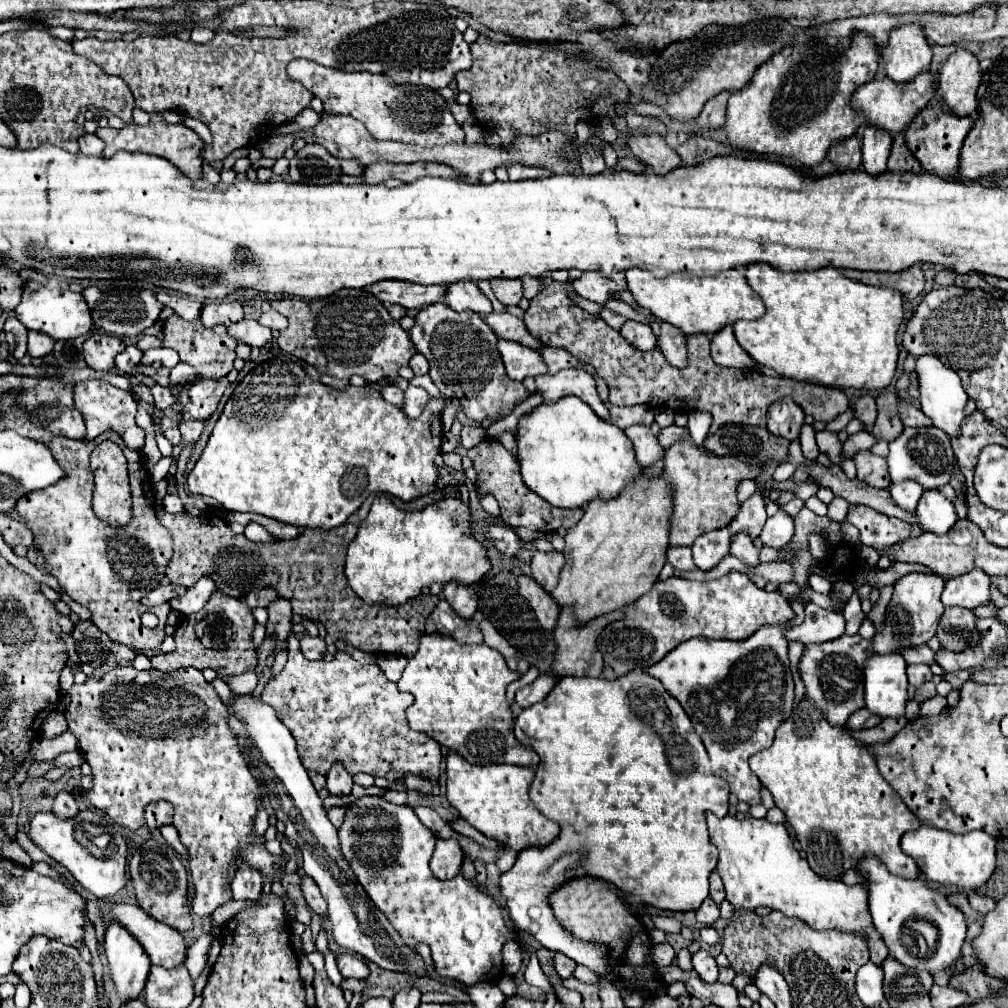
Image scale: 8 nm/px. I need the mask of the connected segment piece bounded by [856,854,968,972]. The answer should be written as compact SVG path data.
M872 854L862 858L856 870L864 878L868 876L870 914L876 930L888 944L892 958L908 968L930 972L950 968L958 960L968 924L964 914L956 906L952 906L944 894L932 890L924 878L906 880L890 874L888 868Z

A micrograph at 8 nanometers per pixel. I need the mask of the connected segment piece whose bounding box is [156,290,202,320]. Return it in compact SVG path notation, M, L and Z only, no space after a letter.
M164 290L158 292L156 298L158 298L164 306L172 308L172 310L174 310L180 318L184 318L184 320L196 320L198 314L200 314L200 308L202 308L200 302L196 302L196 300L188 298L188 296L170 294L170 292L164 292Z

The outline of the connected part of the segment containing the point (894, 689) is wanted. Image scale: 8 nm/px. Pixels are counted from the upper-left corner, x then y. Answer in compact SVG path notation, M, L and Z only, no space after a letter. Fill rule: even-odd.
M872 654L864 664L866 708L882 718L900 718L908 702L906 660L898 654Z

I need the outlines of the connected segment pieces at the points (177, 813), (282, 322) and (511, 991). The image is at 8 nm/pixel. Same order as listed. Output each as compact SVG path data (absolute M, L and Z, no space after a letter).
M118 666L102 680L88 678L86 684L74 684L70 694L70 712L66 710L68 726L78 740L80 754L92 766L94 776L94 788L84 798L130 830L144 826L144 808L148 804L166 800L174 806L174 826L180 842L188 850L190 874L196 886L192 908L198 916L210 916L218 906L232 900L232 888L226 878L230 862L234 860L248 862L264 876L270 876L272 882L282 880L288 856L270 854L264 848L266 840L254 838L254 818L260 804L258 784L228 726L228 708L204 680L202 672L180 670L180 674L164 674L160 670L140 672L132 666Z
M276 310L264 312L264 314L258 318L258 322L260 322L262 326L268 326L270 330L284 330L284 328L288 326L288 320L286 320L282 314L278 314Z
M510 974L500 976L500 980L498 980L498 988L502 990L502 994L504 994L506 998L516 996L516 982L514 982L514 978L512 978Z

